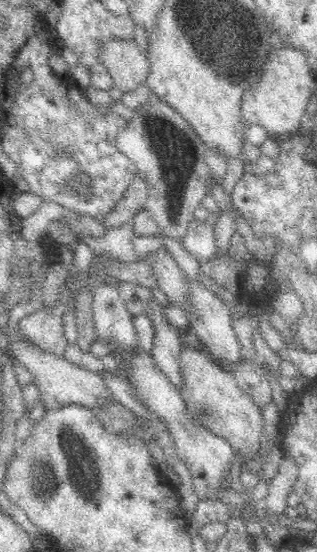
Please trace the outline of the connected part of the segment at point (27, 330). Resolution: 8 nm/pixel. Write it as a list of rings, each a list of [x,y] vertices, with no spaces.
[[[41,307],[21,318],[17,326],[17,334],[29,339],[42,351],[57,357],[62,357],[66,351],[68,342],[63,334],[61,315],[51,307]]]

